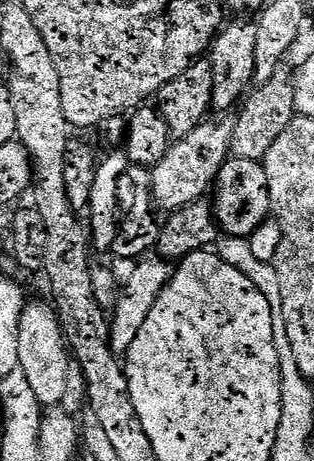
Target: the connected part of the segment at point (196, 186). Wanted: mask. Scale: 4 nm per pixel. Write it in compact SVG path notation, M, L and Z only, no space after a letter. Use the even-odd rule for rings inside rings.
M227 116L222 118L225 119L219 122L205 120L195 126L189 136L174 141L162 160L152 167L149 198L154 209L156 206L157 209L165 212L164 214L172 214L181 207L194 205L202 199L199 197L212 185L230 153L234 121Z

